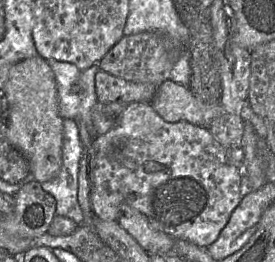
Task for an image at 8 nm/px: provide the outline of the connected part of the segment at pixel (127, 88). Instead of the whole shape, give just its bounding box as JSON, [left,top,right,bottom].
[95,70,156,104]

